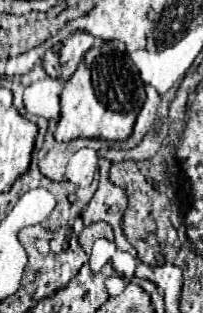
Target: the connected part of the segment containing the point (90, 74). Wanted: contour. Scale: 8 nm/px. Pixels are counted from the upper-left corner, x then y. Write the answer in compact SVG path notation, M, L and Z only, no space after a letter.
M103 41L99 47L91 47L79 63L73 77L65 83L61 93L61 119L55 131L57 141L73 141L79 137L125 141L135 125L139 109L145 101L145 85L137 67L127 57Z

